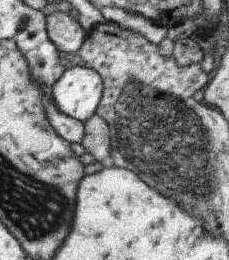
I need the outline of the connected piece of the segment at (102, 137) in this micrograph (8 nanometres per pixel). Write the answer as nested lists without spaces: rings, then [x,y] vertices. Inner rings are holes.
[[[91,114],[84,122],[84,134],[80,144],[95,161],[108,164],[110,139],[108,125],[97,114]]]

